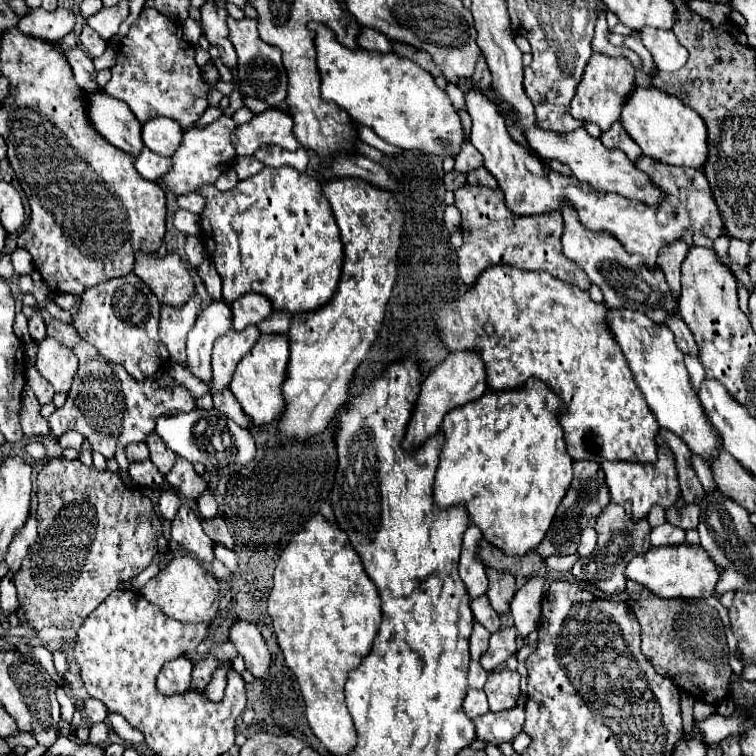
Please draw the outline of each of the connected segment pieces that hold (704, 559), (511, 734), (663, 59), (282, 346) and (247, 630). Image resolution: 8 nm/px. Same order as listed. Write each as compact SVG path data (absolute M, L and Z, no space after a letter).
M662 545L652 547L646 555L636 555L628 567L626 577L644 585L652 593L656 593L662 599L674 599L674 597L714 597L716 595L716 583L720 581L720 569L714 563L714 559L702 549L702 545Z
M518 705L510 711L500 713L486 713L474 721L476 737L484 743L502 745L512 741L516 735L522 733L524 725L524 705Z
M654 27L642 29L642 43L652 53L654 63L660 71L678 71L686 65L688 51L678 43L672 31L662 31Z
M270 333L260 335L258 343L250 349L250 353L244 355L242 361L236 365L236 371L230 381L230 391L242 405L244 413L252 417L254 425L270 423L282 413L284 399L280 393L280 385L284 381L286 363L288 363L288 337L280 333Z
M238 621L230 627L228 639L236 645L238 653L244 657L246 669L254 677L266 677L272 663L272 653L268 651L266 641L256 629L256 625L248 621Z

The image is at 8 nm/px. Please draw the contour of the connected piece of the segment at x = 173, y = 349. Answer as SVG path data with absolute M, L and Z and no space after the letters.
M192 295L190 303L186 307L180 307L174 311L172 307L162 307L160 317L160 339L166 345L170 357L178 361L182 367L188 367L186 363L186 335L192 329L196 317L200 311L200 297Z

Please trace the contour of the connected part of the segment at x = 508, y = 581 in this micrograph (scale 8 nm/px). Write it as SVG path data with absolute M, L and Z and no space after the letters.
M488 569L488 579L490 579L490 585L488 585L488 599L492 603L492 607L496 609L496 613L508 613L510 611L510 603L516 595L516 579L514 575L506 573L506 571L494 571L494 569Z

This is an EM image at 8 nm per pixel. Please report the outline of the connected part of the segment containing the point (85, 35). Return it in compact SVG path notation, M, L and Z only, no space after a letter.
M88 25L82 27L82 33L80 33L78 39L80 39L82 47L86 49L86 53L90 57L100 57L104 53L104 49L106 49L106 41L94 29L90 29Z

